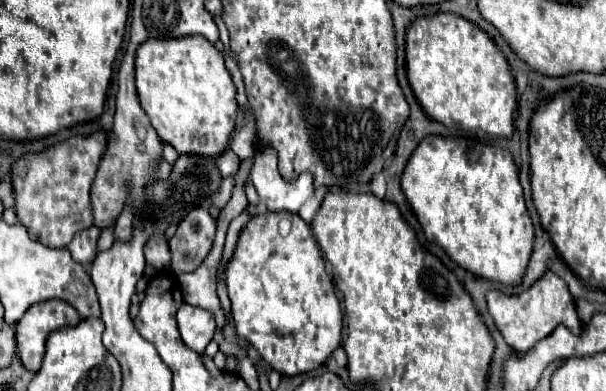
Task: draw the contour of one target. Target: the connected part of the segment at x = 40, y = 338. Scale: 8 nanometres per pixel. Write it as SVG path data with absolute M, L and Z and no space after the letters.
M50 299L32 305L24 313L24 317L16 323L16 343L22 365L28 371L38 373L44 359L48 335L64 325L76 325L78 321L80 321L78 311L66 301Z

